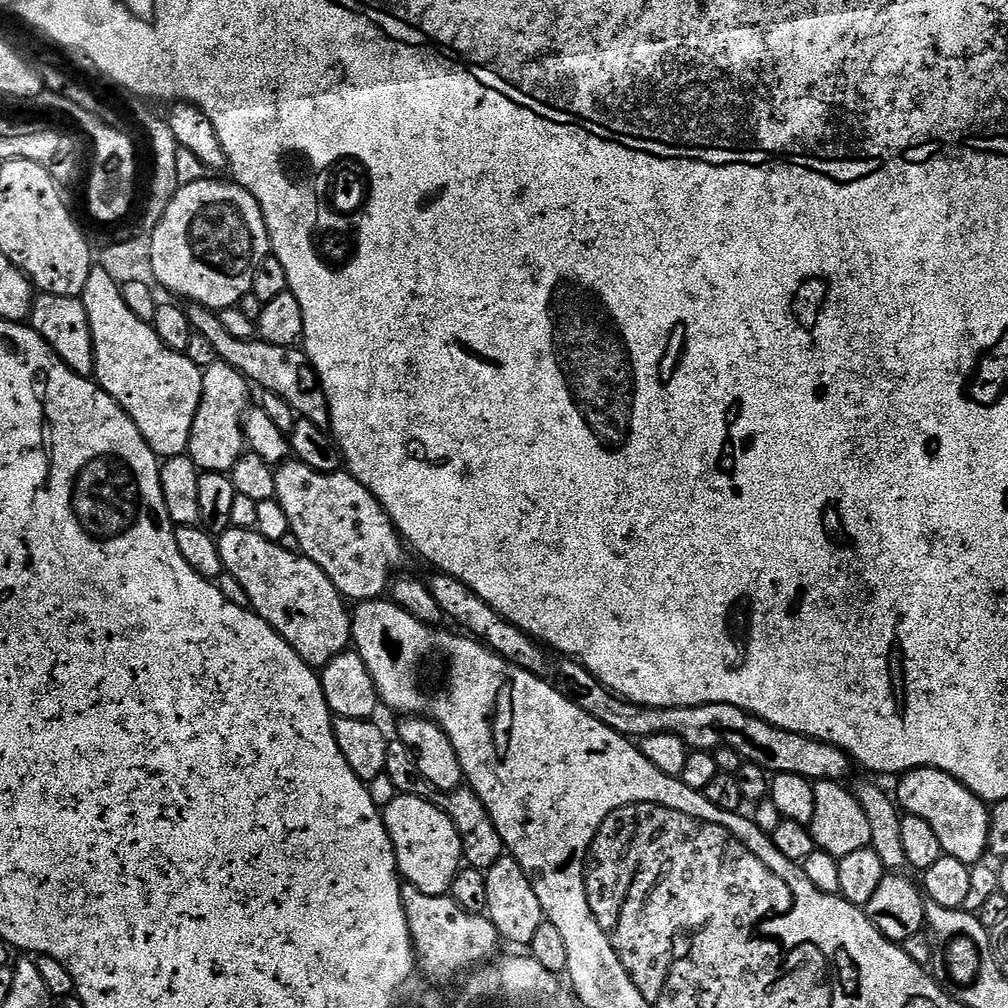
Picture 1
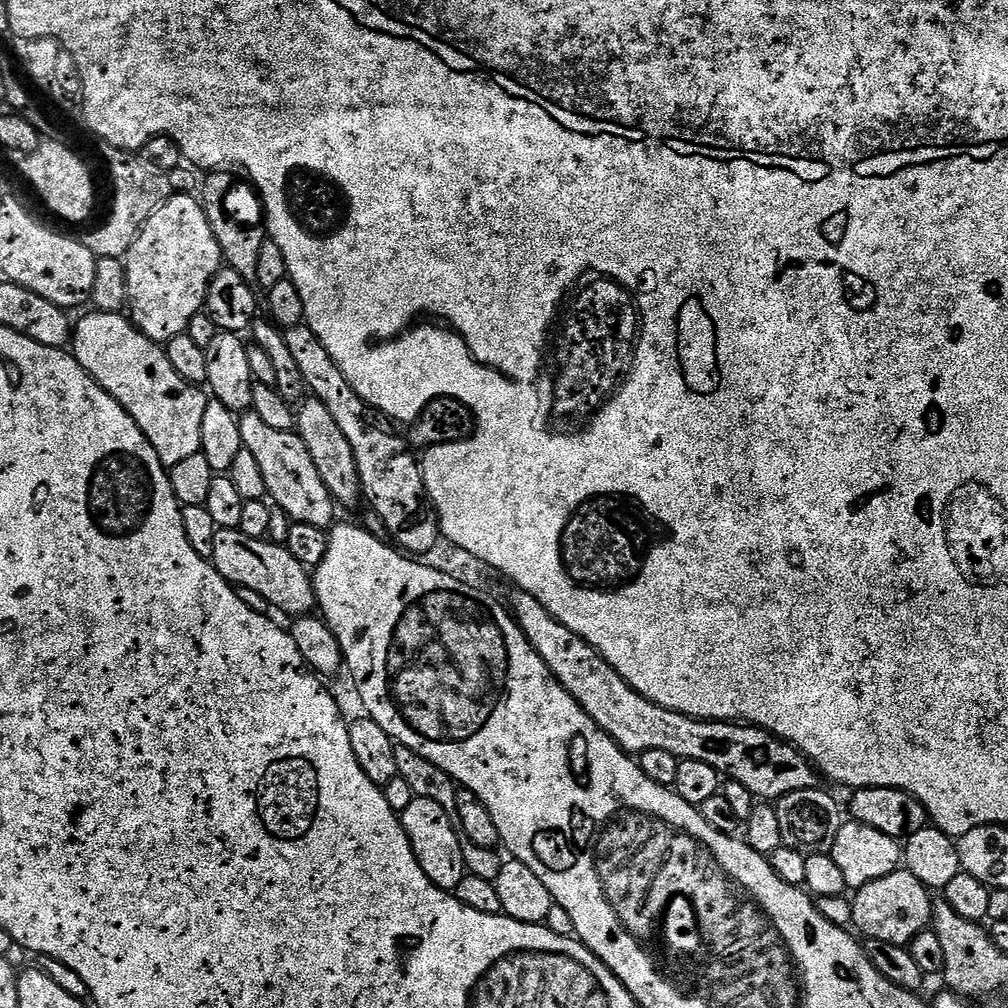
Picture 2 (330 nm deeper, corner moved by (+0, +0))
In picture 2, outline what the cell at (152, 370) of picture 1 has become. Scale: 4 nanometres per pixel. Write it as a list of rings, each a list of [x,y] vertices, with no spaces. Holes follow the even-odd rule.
[[[95,310],[89,313],[74,324],[70,351],[76,361],[138,422],[138,430],[146,434],[165,469],[178,466],[178,462],[199,452],[202,414],[206,414],[209,402],[205,389],[186,382],[170,366],[167,351],[142,334],[127,315]]]

